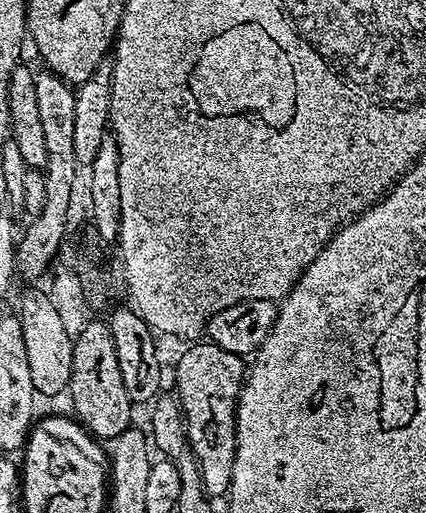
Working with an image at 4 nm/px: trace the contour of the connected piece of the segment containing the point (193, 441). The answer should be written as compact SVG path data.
M199 340L179 358L175 366L174 393L179 399L179 407L183 409L183 421L187 427L187 445L191 457L199 463L199 478L203 482L203 490L209 496L226 495L231 489L233 480L233 460L235 459L235 403L239 400L239 390L243 387L245 362L233 352L225 352L225 348L217 348L210 340Z

